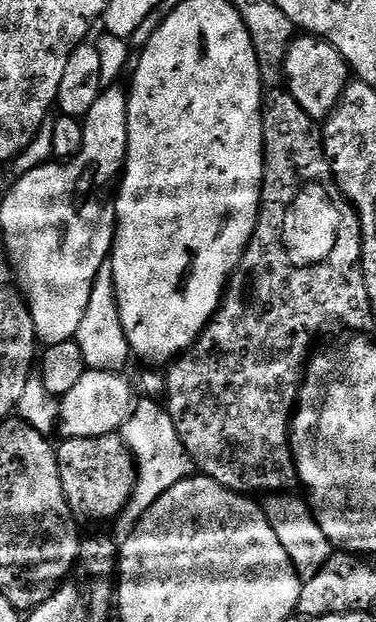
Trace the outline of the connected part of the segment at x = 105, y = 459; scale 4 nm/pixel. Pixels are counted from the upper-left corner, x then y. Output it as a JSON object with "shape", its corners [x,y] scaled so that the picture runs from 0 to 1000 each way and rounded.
{"shape":[[[303,696],[237,701],[226,706],[170,704],[154,712],[146,732],[152,733],[152,752],[162,752],[162,785],[173,785],[173,804],[194,823],[199,838],[213,842],[229,842],[229,839],[301,841],[338,810],[335,799],[314,801],[306,796],[306,780],[319,775],[332,785],[346,783],[354,775],[354,751],[359,749],[359,736],[319,699]]]}

